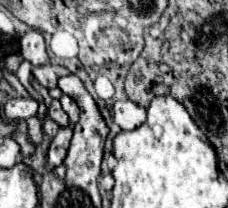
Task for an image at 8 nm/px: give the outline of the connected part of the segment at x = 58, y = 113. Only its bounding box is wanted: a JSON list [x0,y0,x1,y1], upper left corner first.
[48,99,68,127]

